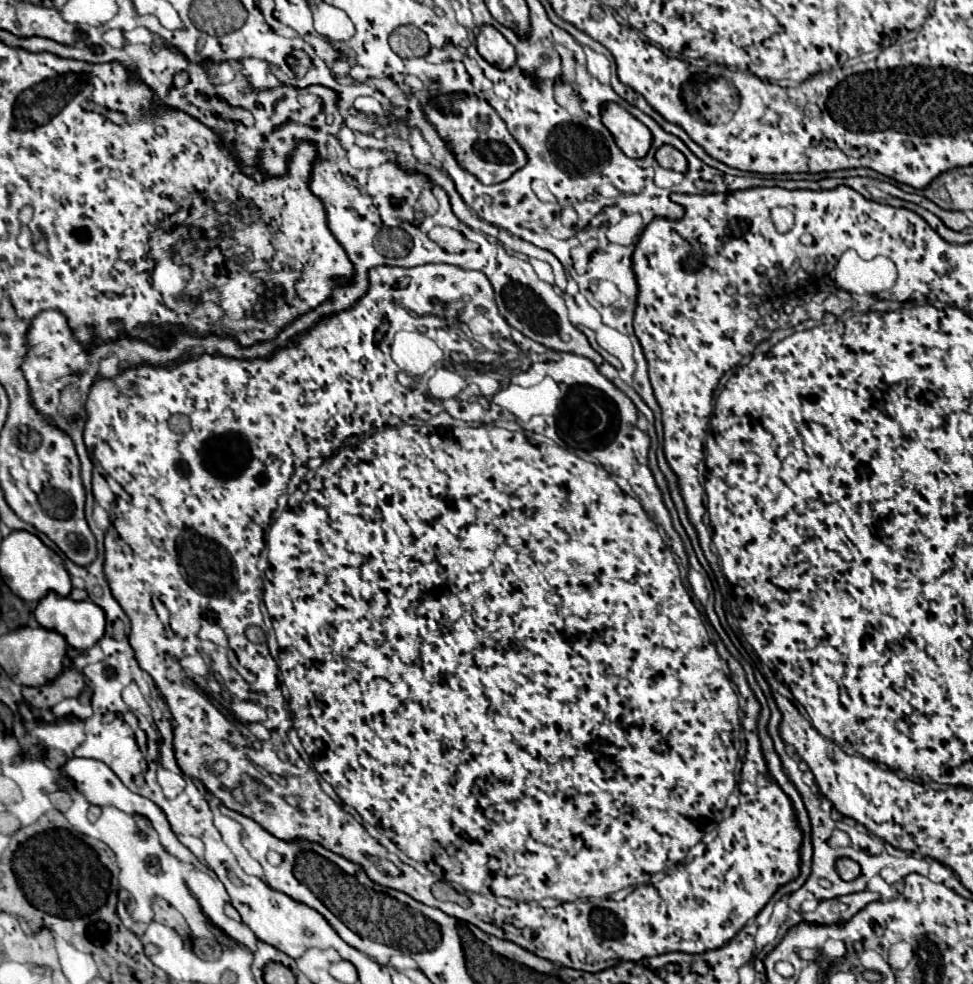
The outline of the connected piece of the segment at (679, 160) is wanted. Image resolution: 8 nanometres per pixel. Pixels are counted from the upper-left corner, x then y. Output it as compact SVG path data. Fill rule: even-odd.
M661 145L655 153L655 161L665 169L675 169L675 171L685 171L687 169L685 155L671 145Z

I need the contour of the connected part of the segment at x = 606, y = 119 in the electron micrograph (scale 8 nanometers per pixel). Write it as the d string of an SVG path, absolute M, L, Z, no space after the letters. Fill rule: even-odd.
M613 101L603 103L603 125L613 133L621 151L629 157L643 157L651 145L651 131L627 109Z

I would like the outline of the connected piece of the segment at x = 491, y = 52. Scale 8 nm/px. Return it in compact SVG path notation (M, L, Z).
M483 25L479 29L477 51L485 61L499 69L507 69L515 63L515 47L491 25Z

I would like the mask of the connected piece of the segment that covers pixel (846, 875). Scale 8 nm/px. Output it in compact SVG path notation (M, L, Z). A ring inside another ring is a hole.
M839 859L837 861L837 871L839 871L843 881L855 881L861 873L861 867L851 859Z

